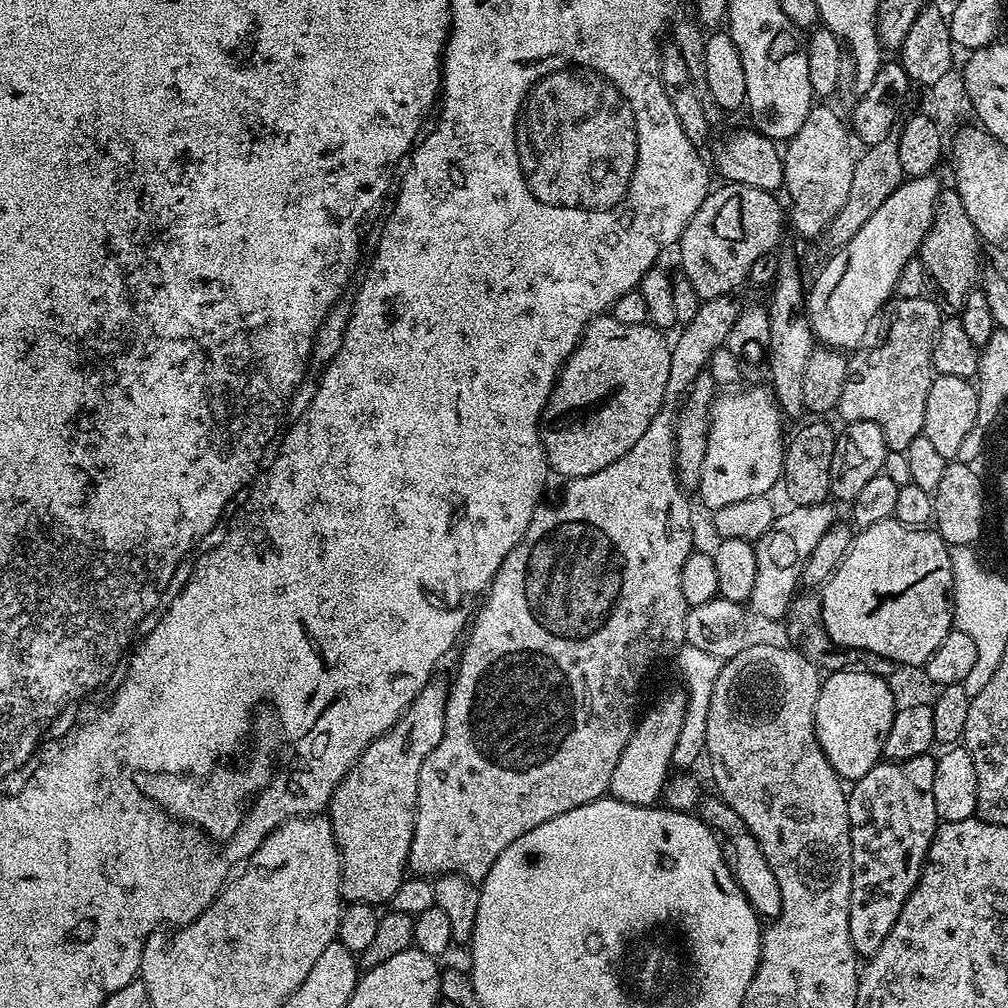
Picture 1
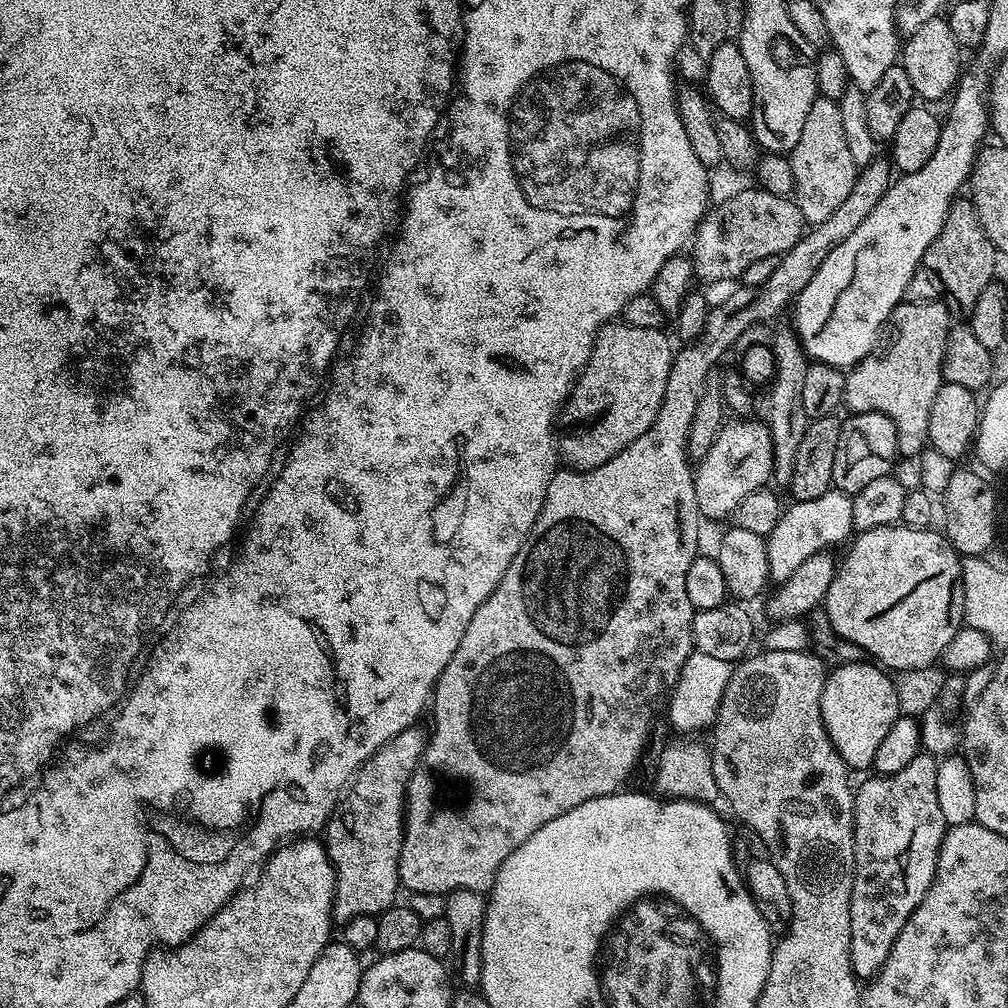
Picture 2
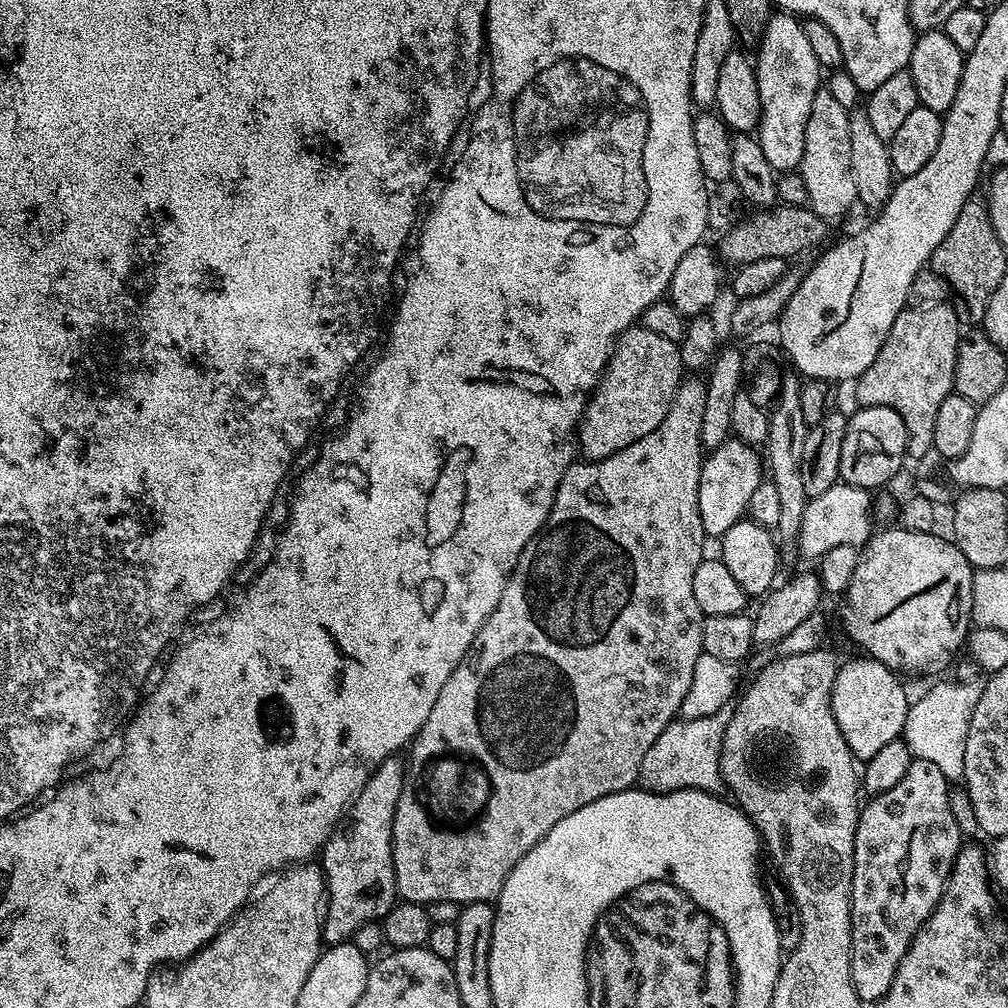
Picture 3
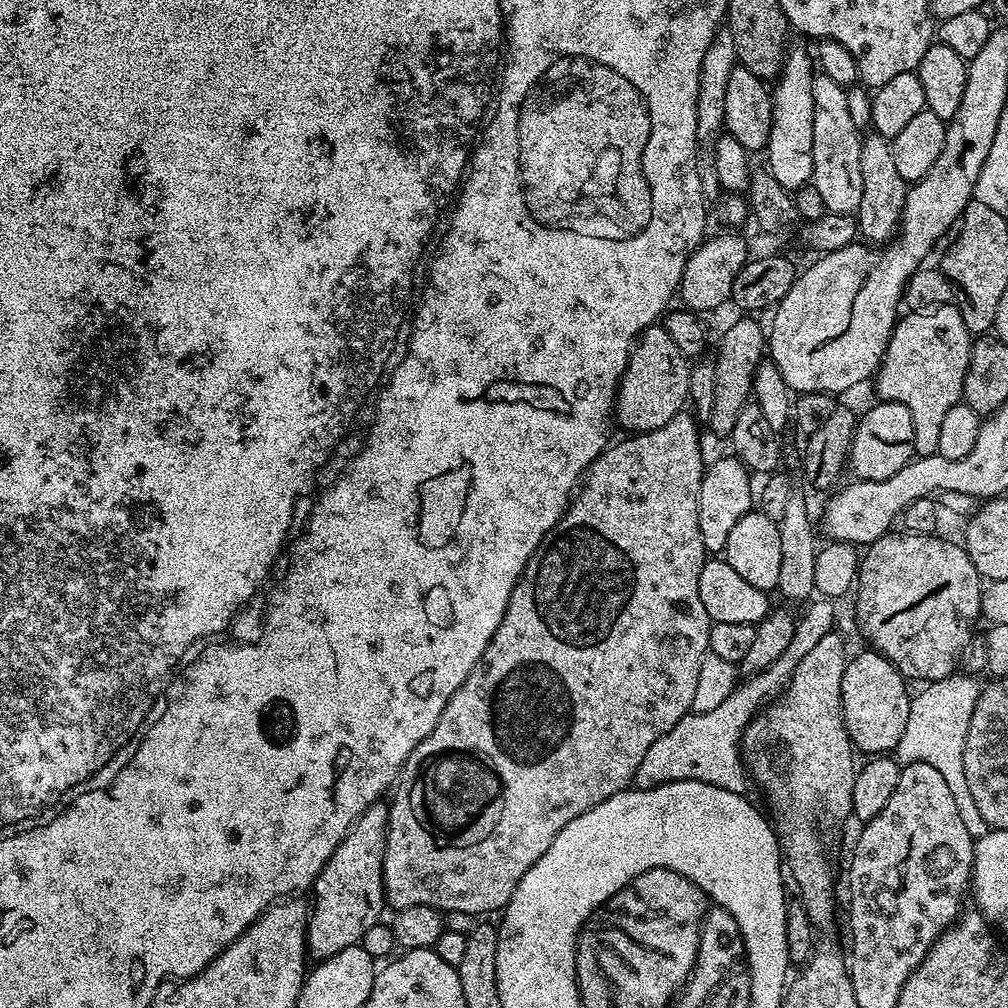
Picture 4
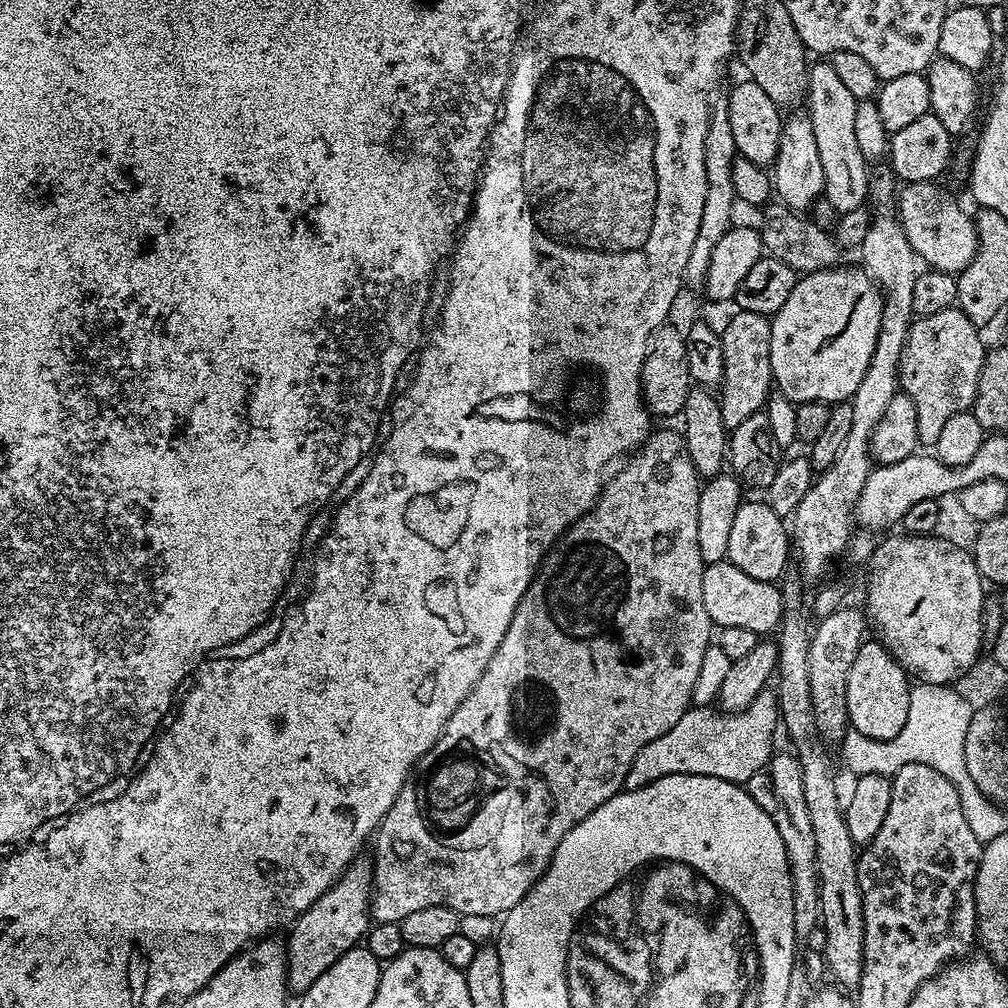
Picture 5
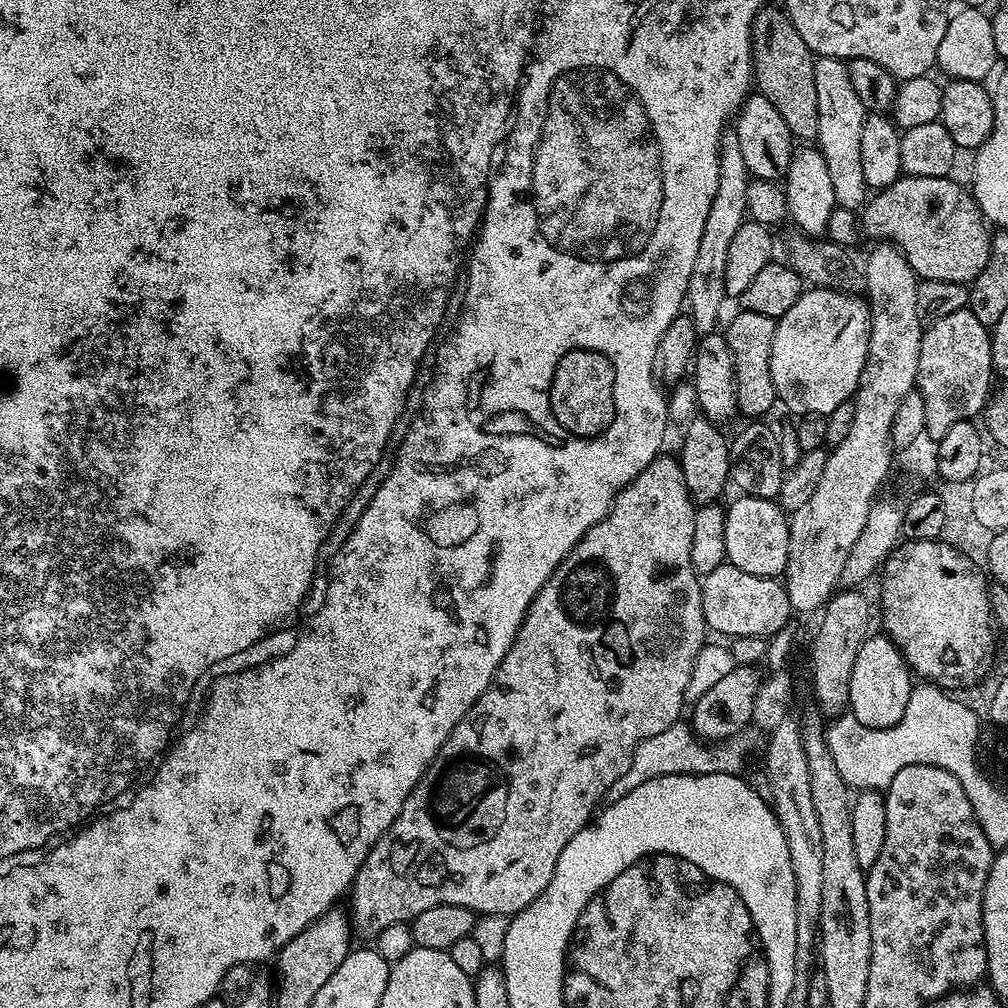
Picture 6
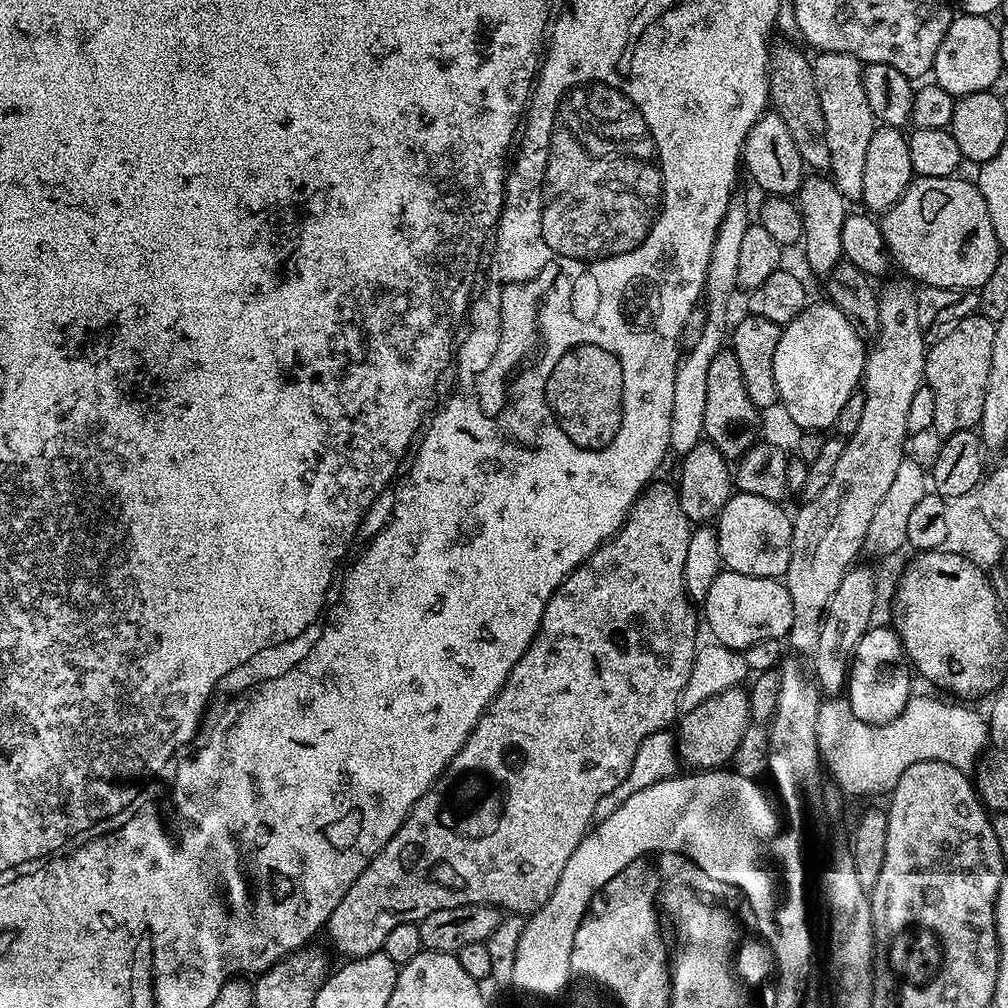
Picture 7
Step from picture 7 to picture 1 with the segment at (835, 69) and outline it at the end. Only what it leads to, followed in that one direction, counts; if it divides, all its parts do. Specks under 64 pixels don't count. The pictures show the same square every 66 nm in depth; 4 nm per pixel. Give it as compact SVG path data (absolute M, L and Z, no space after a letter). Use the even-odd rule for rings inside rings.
M817 103L808 111L806 122L802 122L798 134L786 141L782 152L790 224L804 236L819 237L834 218L834 214L842 210L842 202L846 202L846 193L850 191L850 178L854 178L856 165L856 156L852 152L853 141L845 121L844 124L840 121L841 113L835 107L827 108L824 104L827 103Z

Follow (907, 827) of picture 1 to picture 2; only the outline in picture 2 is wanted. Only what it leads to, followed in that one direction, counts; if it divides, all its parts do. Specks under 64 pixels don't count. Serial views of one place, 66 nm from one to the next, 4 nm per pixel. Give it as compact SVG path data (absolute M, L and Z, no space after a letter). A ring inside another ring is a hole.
M921 754L909 762L898 774L882 776L872 774L864 785L854 792L856 805L852 819L852 837L854 838L854 878L852 879L852 897L850 898L850 958L852 971L861 981L871 981L879 974L902 926L914 914L914 910L926 898L934 882L938 866L938 854L949 826L942 818L938 807L937 795L937 757Z

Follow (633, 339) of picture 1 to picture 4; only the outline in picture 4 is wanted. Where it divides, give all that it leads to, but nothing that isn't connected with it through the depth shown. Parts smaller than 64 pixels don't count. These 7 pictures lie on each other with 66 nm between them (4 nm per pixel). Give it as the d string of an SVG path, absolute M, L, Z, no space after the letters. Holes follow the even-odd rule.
M653 326L644 329L640 333L631 354L628 356L628 368L620 380L620 387L616 390L616 403L614 405L615 423L622 427L629 428L629 433L649 432L658 430L658 426L666 426L674 414L685 411L689 403L688 398L688 370L690 367L689 357L678 350L674 338L662 326Z

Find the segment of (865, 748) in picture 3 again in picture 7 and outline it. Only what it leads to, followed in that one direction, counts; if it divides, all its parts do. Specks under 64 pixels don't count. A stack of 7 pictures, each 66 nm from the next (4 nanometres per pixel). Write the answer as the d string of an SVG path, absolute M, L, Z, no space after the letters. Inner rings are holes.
M895 627L869 628L862 634L850 661L846 685L850 710L867 724L885 724L898 718L906 702L914 695L911 675L908 657Z

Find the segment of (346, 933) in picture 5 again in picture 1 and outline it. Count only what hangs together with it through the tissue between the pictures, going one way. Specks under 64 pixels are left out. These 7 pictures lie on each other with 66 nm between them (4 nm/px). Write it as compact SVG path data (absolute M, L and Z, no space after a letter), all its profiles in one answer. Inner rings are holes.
M439 678L428 681L416 695L414 702L394 722L390 731L383 732L354 762L352 769L342 778L334 790L326 815L332 821L334 838L340 851L340 890L345 901L353 904L387 905L406 878L410 842L414 838L416 803L418 802L418 774L422 774L422 762L430 758L430 750L442 742L442 730L446 726L446 702L449 685Z

